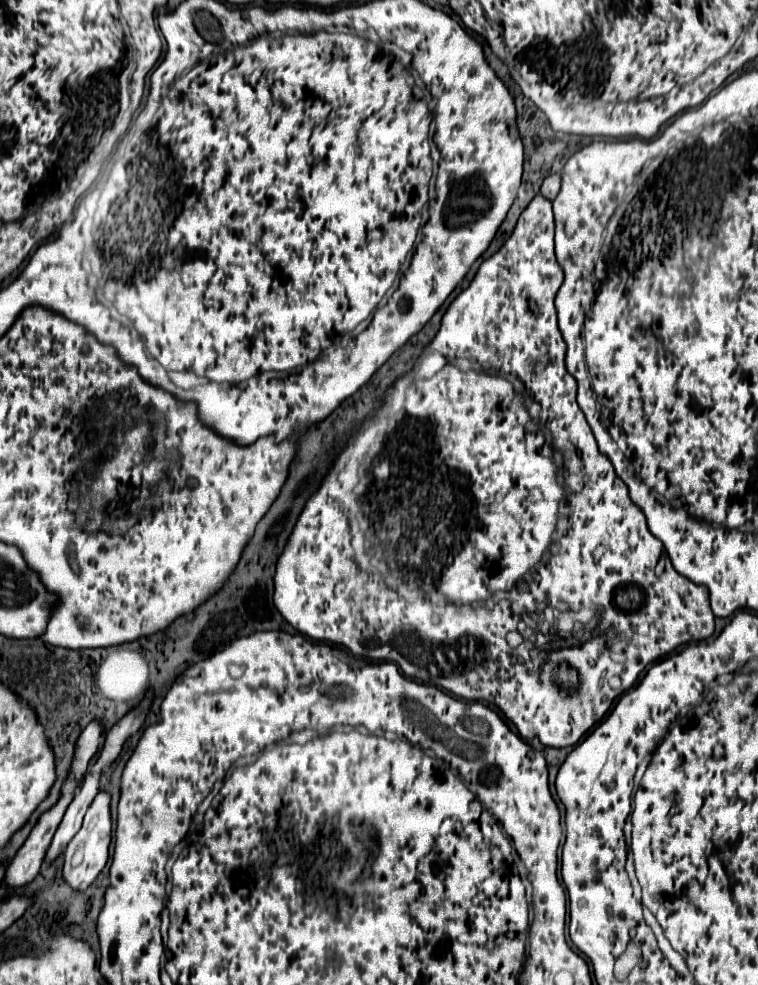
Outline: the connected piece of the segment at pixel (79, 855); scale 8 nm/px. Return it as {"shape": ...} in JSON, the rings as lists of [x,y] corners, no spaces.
{"shape":[[[100,792],[92,806],[88,808],[86,816],[84,816],[84,824],[78,830],[78,834],[70,840],[68,848],[66,848],[66,860],[64,860],[64,880],[76,888],[76,890],[86,890],[96,876],[102,872],[102,868],[108,862],[108,848],[112,842],[112,816],[110,816],[110,794],[108,792]]]}

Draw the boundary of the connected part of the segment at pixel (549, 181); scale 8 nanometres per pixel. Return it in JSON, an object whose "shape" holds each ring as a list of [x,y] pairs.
{"shape":[[[550,174],[550,176],[544,180],[540,194],[544,194],[548,200],[554,200],[556,194],[558,194],[558,190],[560,190],[560,174]]]}

